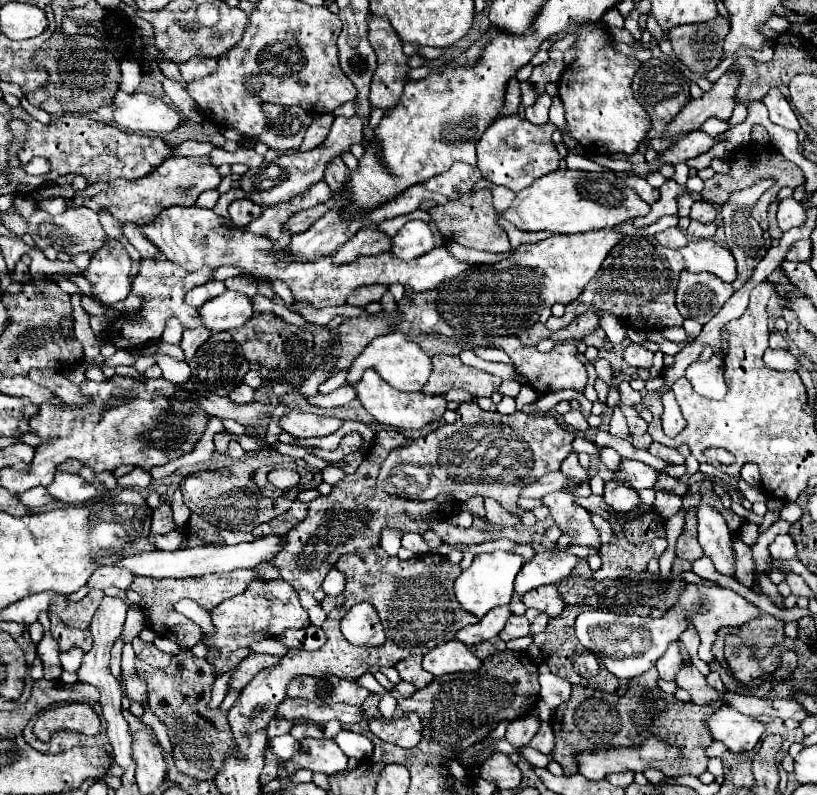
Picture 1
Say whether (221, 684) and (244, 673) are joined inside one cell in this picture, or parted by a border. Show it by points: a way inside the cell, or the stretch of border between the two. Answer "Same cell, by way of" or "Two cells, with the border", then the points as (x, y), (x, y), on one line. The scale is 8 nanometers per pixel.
Two cells, with the border (230, 687), (229, 682), (231, 681), (232, 673), (234, 673), (236, 668)

